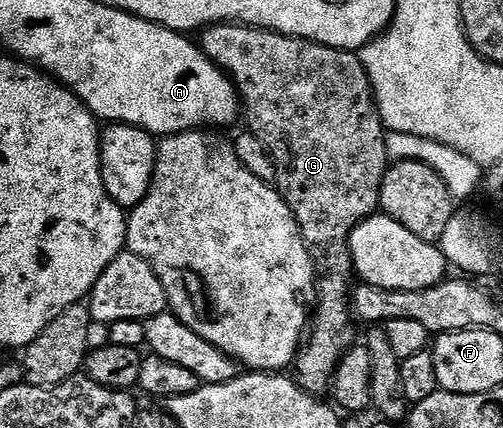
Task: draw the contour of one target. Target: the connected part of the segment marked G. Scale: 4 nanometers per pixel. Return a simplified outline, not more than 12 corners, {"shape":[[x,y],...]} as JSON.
{"shape":[[235,23],[198,44],[318,278],[294,380],[357,344],[350,239],[380,209],[386,130],[355,52]]}

